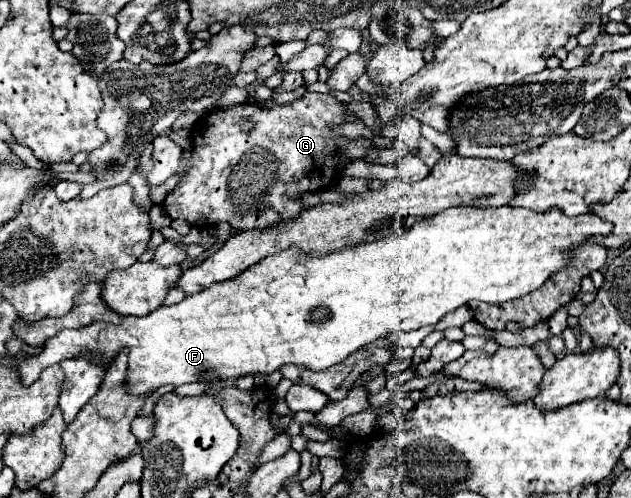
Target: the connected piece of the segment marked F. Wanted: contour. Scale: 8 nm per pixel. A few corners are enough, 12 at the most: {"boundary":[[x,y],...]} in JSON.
{"boundary":[[458,207],[324,255],[280,251],[64,359],[126,393],[324,371],[468,301],[506,303],[612,223]]}

